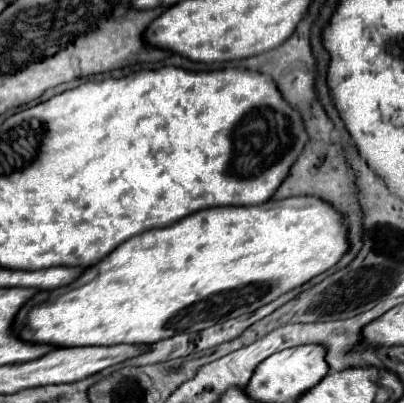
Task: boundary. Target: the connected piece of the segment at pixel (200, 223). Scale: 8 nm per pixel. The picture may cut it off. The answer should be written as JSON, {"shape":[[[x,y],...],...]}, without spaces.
{"shape":[[[300,195],[300,197],[290,197],[290,199],[280,199],[280,201],[266,201],[260,205],[246,205],[246,207],[210,207],[210,209],[202,209],[196,211],[168,227],[162,229],[150,229],[140,233],[138,237],[128,239],[126,243],[122,243],[120,247],[116,247],[104,261],[88,267],[72,285],[68,287],[60,287],[60,289],[50,289],[50,291],[42,291],[34,297],[34,301],[30,301],[26,307],[22,307],[22,311],[18,313],[16,319],[16,331],[20,337],[24,337],[26,341],[36,341],[36,343],[58,343],[58,347],[78,347],[78,345],[118,345],[118,343],[156,343],[162,339],[168,339],[170,335],[176,333],[196,333],[202,331],[206,327],[212,327],[220,321],[226,319],[234,319],[246,313],[252,313],[264,305],[268,305],[270,301],[278,299],[280,295],[308,283],[310,279],[314,279],[320,273],[326,273],[328,269],[332,269],[346,253],[350,251],[350,243],[348,243],[348,227],[344,223],[344,215],[338,207],[330,205],[330,201],[324,201],[320,197],[310,197],[310,195]]]}

